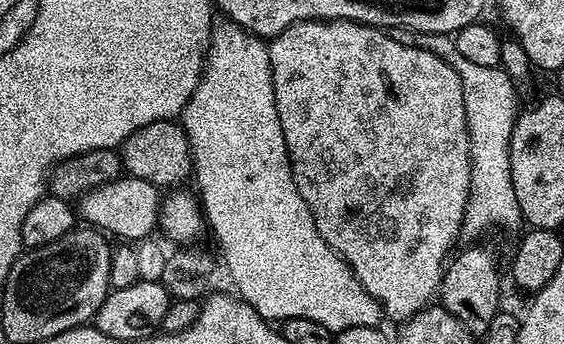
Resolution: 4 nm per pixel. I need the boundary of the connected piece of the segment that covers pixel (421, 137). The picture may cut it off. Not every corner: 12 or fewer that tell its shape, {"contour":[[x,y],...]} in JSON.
{"contour":[[351,20],[268,47],[320,238],[389,319],[462,236],[460,78]]}

